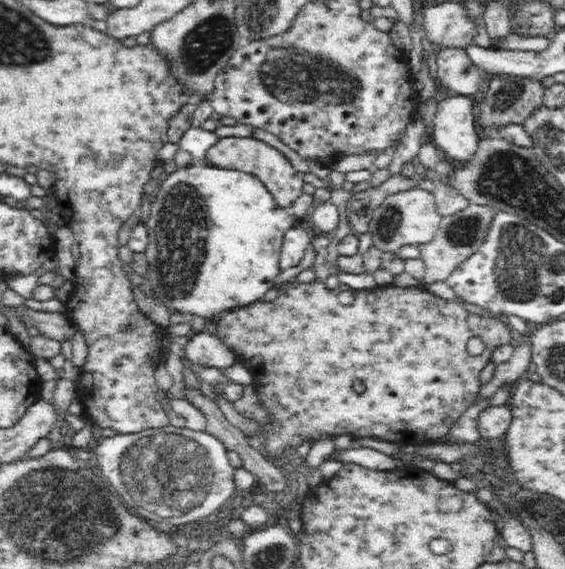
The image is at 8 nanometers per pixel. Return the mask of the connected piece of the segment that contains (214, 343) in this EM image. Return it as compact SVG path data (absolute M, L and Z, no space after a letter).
M197 333L192 339L184 340L182 353L184 358L198 366L215 366L227 369L237 363L235 354L216 334Z

